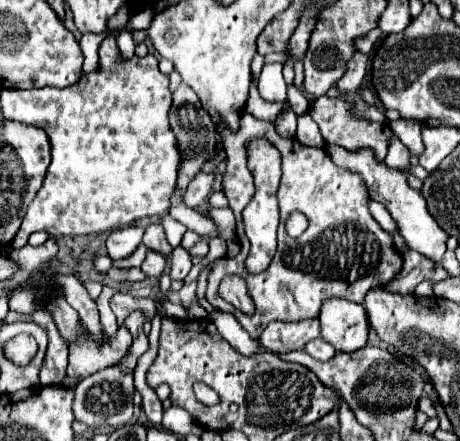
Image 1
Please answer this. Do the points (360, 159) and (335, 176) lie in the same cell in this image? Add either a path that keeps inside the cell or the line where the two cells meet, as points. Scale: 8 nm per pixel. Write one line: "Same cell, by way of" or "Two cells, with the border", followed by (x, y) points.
Two cells, with the border (325, 148), (330, 154), (332, 161), (338, 167), (348, 169), (348, 171), (362, 176), (372, 199)

